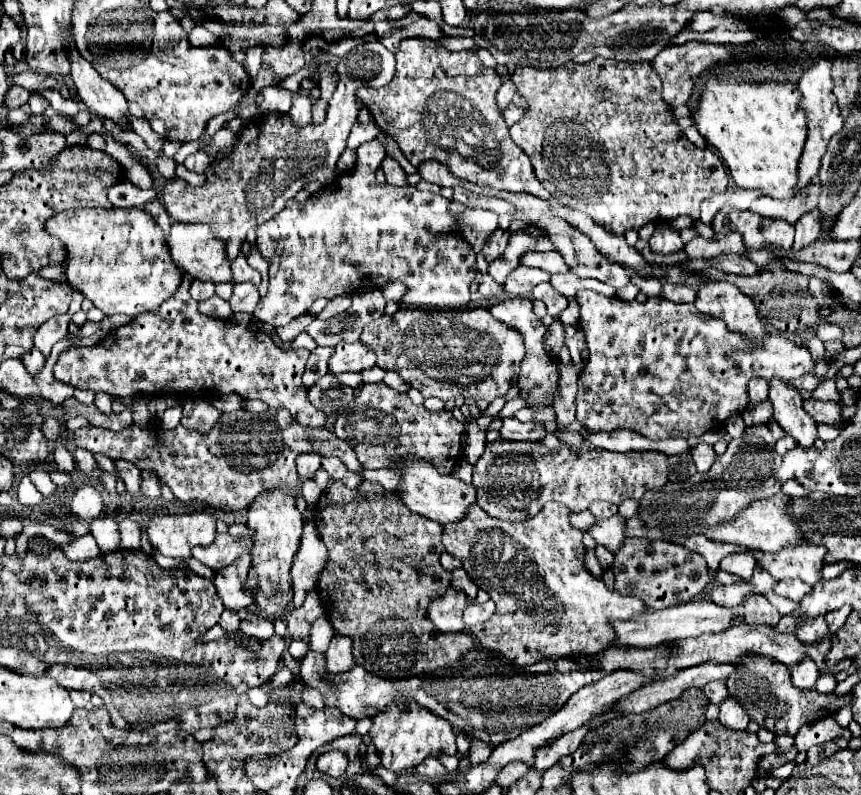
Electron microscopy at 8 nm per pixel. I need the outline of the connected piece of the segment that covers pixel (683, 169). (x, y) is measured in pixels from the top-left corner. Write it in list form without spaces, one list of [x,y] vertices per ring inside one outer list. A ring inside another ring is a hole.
[[[595,56],[589,64],[565,64],[561,68],[533,68],[533,66],[517,66],[517,70],[513,72],[513,84],[517,86],[517,94],[523,96],[529,106],[525,108],[525,114],[519,122],[515,122],[509,130],[513,142],[517,142],[517,146],[521,146],[525,150],[525,154],[531,158],[535,174],[539,178],[539,182],[551,192],[553,198],[557,198],[563,206],[573,208],[573,210],[585,210],[585,214],[589,214],[593,218],[595,224],[601,224],[605,230],[623,236],[627,230],[639,230],[641,226],[649,224],[649,222],[659,222],[659,220],[671,220],[671,218],[679,218],[679,216],[691,216],[691,218],[699,218],[699,204],[701,200],[709,198],[711,194],[717,192],[725,192],[727,184],[729,184],[729,176],[727,170],[723,168],[721,158],[717,156],[717,152],[713,152],[711,146],[699,148],[693,142],[687,140],[687,136],[683,134],[683,128],[675,122],[675,114],[673,108],[663,100],[661,96],[661,80],[655,74],[655,70],[651,68],[649,62],[617,62],[615,58],[603,58],[603,56]],[[597,86],[609,86],[613,90],[613,102],[601,102],[601,98],[597,98],[597,94],[593,94],[593,90]]]

